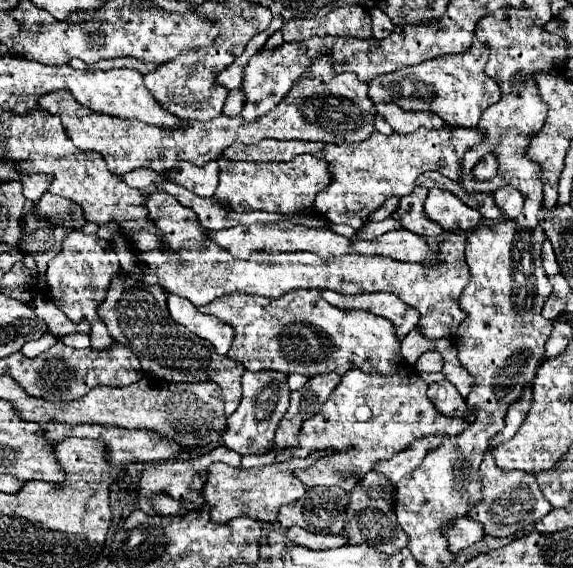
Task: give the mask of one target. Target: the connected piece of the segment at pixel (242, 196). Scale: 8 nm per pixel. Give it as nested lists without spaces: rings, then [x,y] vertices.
[[[298,155],[288,163],[232,163],[224,157],[218,159],[220,183],[216,199],[222,207],[232,211],[274,211],[274,213],[302,213],[314,207],[314,199],[324,187],[330,185],[328,163],[314,155]]]

